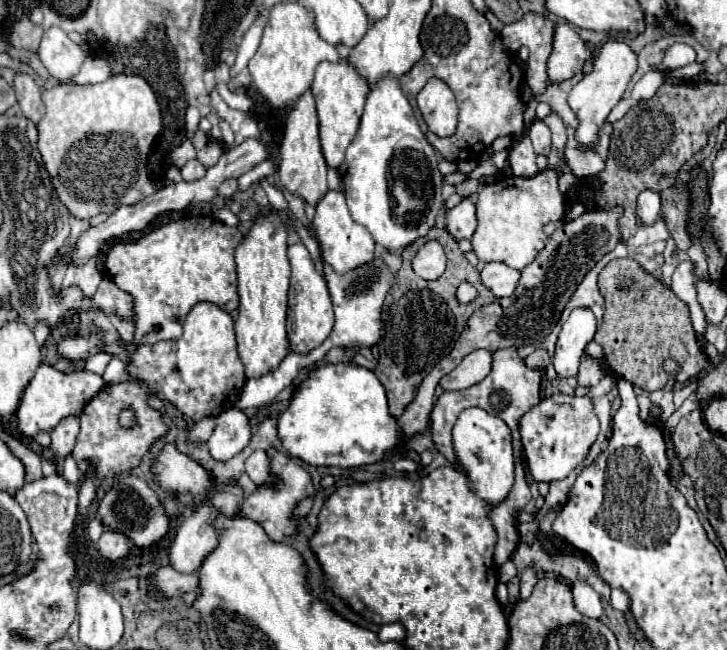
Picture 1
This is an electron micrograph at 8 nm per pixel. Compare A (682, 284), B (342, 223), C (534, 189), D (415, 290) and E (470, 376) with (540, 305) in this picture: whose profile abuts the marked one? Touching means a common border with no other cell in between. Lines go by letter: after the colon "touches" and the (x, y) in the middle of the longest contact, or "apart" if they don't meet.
A: apart
B: apart
C: touches (536, 255)
D: touches (445, 355)
E: touches (462, 359)

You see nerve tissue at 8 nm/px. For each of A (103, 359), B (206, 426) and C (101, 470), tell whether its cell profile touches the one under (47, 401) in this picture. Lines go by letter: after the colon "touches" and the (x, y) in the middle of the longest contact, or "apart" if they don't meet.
A: touches (93, 372)
B: apart
C: touches (91, 399)

